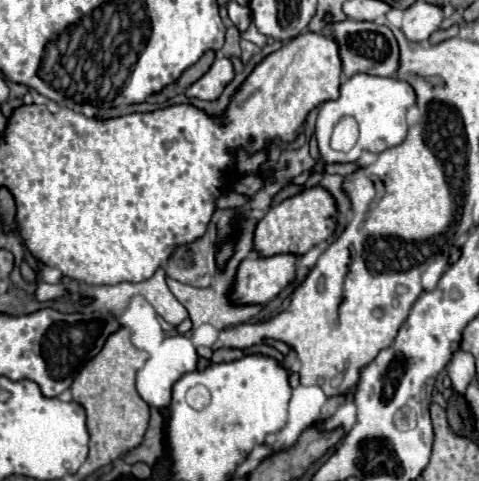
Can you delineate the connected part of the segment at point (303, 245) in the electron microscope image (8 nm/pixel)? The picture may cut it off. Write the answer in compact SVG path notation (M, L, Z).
M312 186L302 190L296 196L286 198L284 202L272 206L268 214L258 222L254 232L254 246L262 256L274 256L282 252L306 254L316 244L328 240L336 230L336 200L324 186Z

